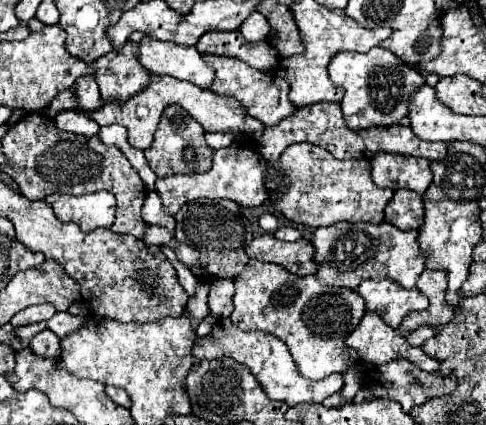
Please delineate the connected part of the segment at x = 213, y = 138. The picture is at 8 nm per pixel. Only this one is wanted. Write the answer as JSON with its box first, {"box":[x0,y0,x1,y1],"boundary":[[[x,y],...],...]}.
{"box":[206,132,232,150],"boundary":[[[214,132],[214,134],[206,134],[206,144],[216,150],[216,148],[226,148],[228,144],[232,144],[232,136],[230,134],[220,134],[220,132]]]}

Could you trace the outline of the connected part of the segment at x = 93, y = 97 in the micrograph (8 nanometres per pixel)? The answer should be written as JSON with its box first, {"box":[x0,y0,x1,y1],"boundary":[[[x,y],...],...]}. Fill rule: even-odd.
{"box":[72,74,102,112],"boundary":[[[92,74],[78,78],[72,84],[72,90],[78,100],[76,112],[94,112],[94,110],[102,108],[102,98],[100,98],[100,92],[98,92],[98,86],[96,86]]]}

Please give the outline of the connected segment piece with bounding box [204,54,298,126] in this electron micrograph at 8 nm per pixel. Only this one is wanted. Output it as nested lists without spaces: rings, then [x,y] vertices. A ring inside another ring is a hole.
[[[204,54],[204,60],[212,62],[212,68],[216,70],[216,78],[214,78],[214,84],[210,86],[210,90],[220,96],[236,98],[246,108],[246,112],[252,114],[254,118],[258,118],[264,126],[274,126],[274,124],[282,122],[282,118],[288,118],[290,114],[294,114],[298,110],[288,100],[288,92],[290,92],[288,82],[278,78],[274,72],[260,72],[236,58],[226,58],[226,56]]]

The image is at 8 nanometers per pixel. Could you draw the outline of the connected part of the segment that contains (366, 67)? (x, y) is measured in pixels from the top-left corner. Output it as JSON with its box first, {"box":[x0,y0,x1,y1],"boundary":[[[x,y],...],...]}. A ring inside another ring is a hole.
{"box":[328,46,426,130],"boundary":[[[380,46],[372,48],[366,54],[360,52],[338,52],[328,66],[330,80],[346,90],[342,100],[342,114],[350,130],[366,130],[370,126],[388,126],[400,124],[408,116],[410,94],[426,84],[424,74],[410,68],[390,50]]]}

